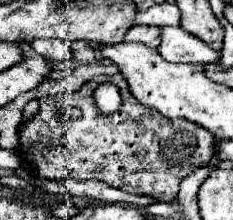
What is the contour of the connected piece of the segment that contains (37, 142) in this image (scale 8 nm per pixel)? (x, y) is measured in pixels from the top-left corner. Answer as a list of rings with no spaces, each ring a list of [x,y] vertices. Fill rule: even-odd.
[[[120,74],[96,76],[78,92],[68,94],[68,104],[80,104],[80,120],[56,118],[54,104],[60,104],[64,98],[66,94],[56,94],[40,100],[40,110],[18,126],[16,150],[20,162],[24,162],[24,168],[36,178],[102,180],[130,194],[152,196],[158,202],[172,202],[178,194],[180,180],[196,168],[206,166],[214,156],[214,138],[208,130],[182,118],[168,120],[160,112],[140,104],[132,92],[128,92],[128,84]],[[100,82],[112,82],[120,88],[122,108],[112,116],[100,116],[90,90],[84,92],[84,88],[96,88]]]

